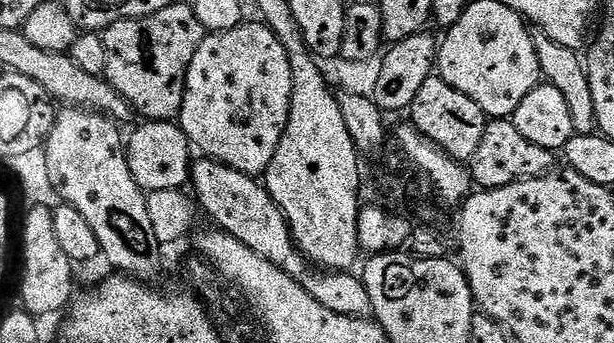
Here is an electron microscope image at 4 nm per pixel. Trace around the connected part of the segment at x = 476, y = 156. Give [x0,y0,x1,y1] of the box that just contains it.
[469,119,556,191]

